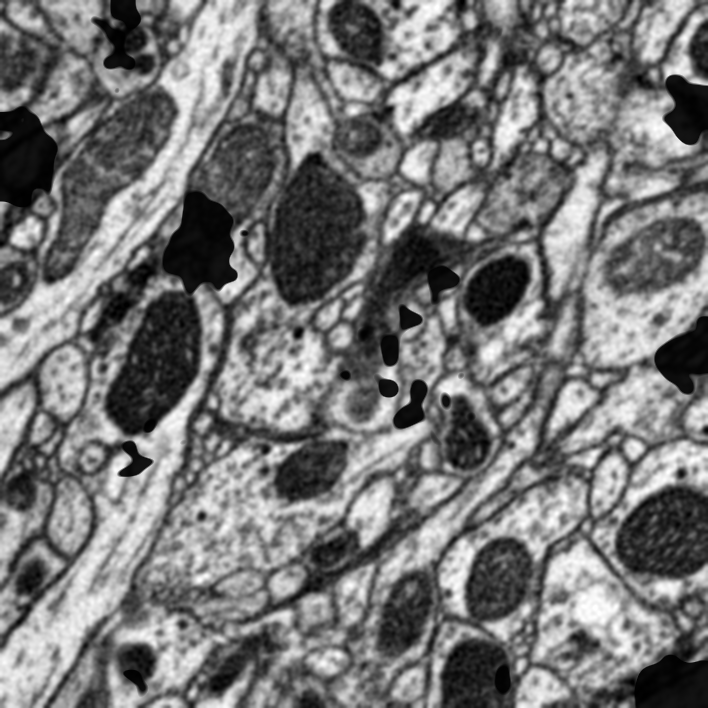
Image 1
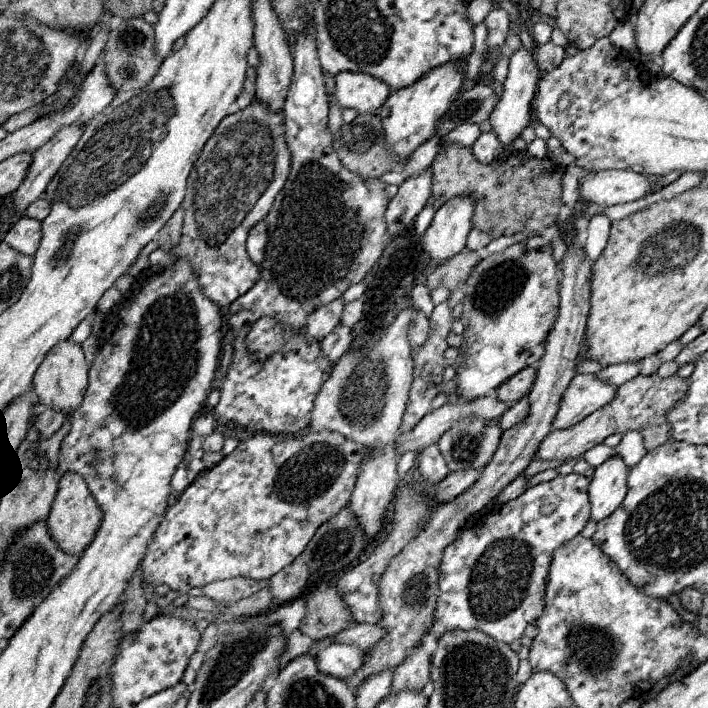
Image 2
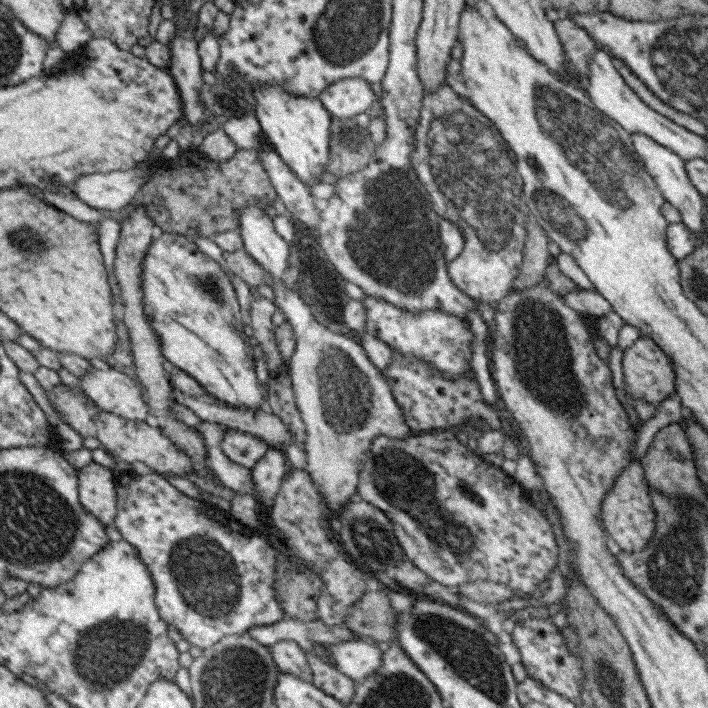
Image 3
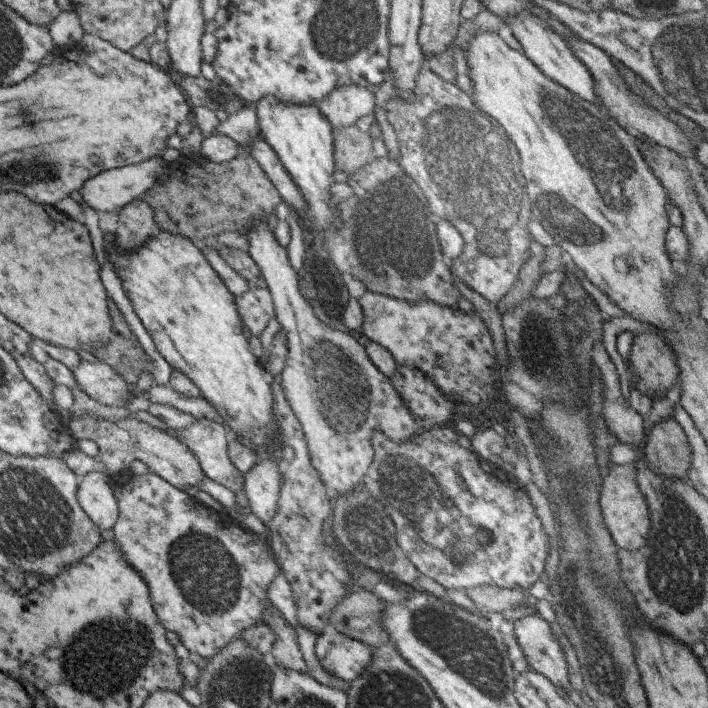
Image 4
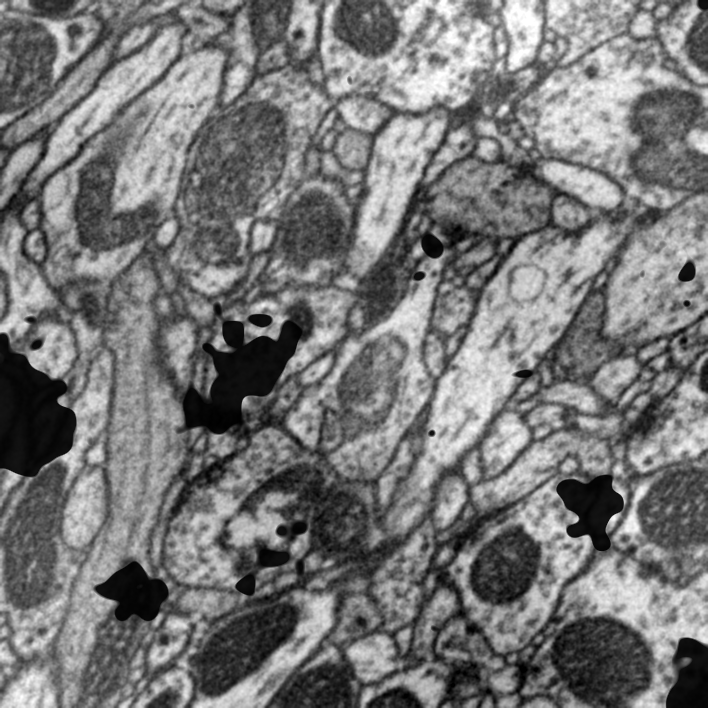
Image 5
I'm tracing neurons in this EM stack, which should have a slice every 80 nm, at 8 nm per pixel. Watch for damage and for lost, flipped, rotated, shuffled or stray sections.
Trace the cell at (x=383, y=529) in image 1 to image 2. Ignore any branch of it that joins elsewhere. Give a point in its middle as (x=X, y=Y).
(x=366, y=400)

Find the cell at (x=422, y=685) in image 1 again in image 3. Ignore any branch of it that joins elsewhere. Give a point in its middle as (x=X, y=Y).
(x=289, y=658)

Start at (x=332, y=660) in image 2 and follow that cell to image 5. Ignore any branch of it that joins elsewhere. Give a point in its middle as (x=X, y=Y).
(x=373, y=658)

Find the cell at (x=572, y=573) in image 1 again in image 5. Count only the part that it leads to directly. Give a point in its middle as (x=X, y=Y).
(x=628, y=648)

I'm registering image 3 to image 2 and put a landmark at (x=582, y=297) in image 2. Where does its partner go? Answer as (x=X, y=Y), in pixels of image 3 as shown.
(x=125, y=297)

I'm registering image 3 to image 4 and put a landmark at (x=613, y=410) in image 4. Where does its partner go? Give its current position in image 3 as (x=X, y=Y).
(x=613, y=410)

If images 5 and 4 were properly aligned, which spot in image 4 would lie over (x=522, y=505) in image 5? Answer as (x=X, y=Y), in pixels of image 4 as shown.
(x=185, y=505)

